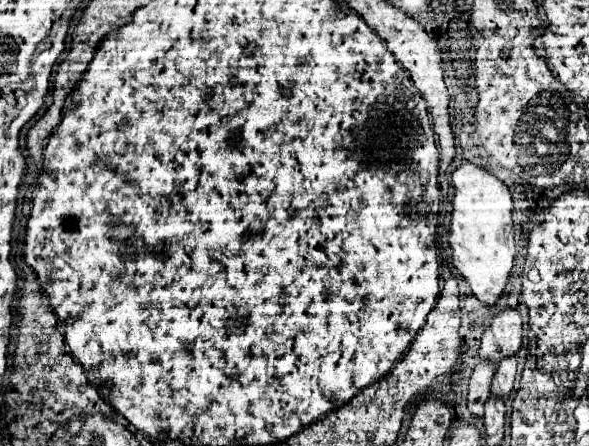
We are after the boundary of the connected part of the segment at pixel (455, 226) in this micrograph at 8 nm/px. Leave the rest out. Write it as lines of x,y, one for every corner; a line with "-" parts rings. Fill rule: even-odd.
463,162
453,172
453,184
455,198
449,224
453,266
467,280
473,296
477,296
485,306
495,306
495,302
503,294
515,258
511,192
497,176
471,162

